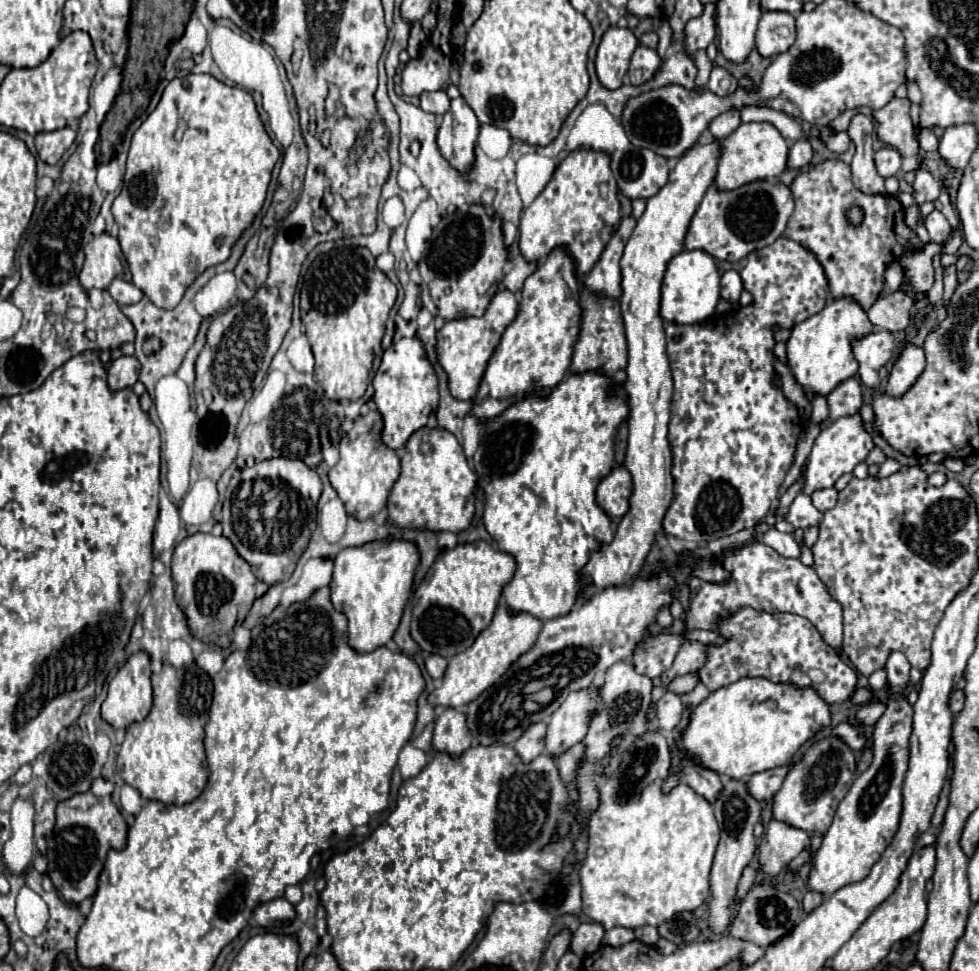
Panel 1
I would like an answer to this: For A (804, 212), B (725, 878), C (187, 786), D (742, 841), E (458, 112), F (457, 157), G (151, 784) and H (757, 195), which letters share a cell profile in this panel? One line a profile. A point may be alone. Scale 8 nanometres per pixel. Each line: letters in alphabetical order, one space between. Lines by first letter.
A
B D
C G
E F
H

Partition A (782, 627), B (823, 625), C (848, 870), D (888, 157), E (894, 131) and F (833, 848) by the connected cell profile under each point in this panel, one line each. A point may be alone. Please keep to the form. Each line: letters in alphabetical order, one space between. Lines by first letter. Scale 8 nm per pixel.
A
B
C F
D
E

